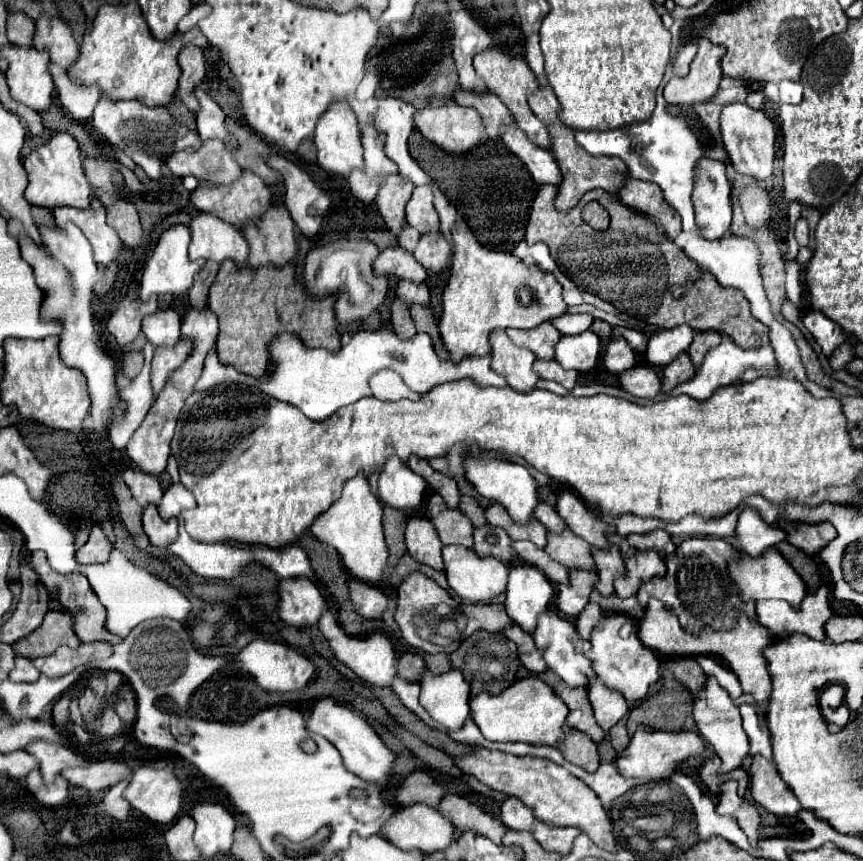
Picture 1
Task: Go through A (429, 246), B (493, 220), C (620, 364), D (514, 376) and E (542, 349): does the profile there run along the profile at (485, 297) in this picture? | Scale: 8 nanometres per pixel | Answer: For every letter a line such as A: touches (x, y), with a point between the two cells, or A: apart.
A: touches (451, 255)
B: touches (480, 241)
C: apart
D: touches (488, 336)
E: touches (527, 328)

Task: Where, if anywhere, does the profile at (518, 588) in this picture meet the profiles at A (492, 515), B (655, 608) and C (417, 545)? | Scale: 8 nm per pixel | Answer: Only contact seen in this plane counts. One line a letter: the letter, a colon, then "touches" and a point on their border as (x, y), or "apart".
A: apart
B: apart
C: apart

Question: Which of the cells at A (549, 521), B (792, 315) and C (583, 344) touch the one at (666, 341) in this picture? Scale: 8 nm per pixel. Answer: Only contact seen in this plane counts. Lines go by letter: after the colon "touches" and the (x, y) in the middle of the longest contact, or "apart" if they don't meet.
A: apart
B: apart
C: apart

